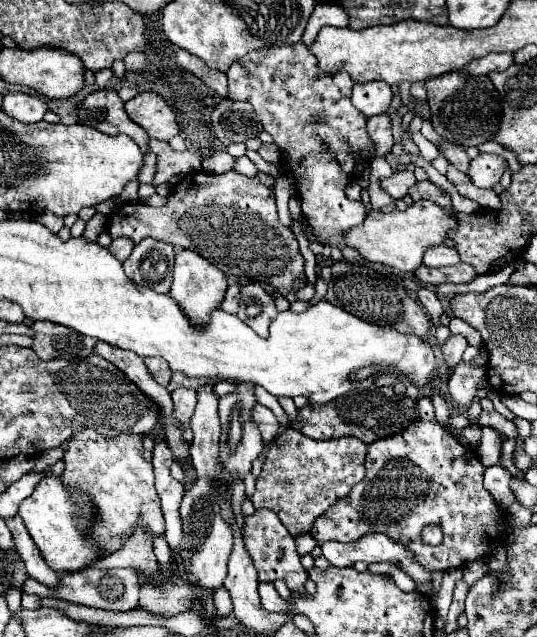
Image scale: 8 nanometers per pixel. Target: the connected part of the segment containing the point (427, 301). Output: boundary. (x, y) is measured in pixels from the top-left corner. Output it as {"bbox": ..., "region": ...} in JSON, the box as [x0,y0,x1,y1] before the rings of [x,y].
{"bbox":[417,288,443,328],"region":[[[421,288],[421,290],[417,292],[417,298],[419,298],[419,302],[425,306],[425,310],[427,310],[429,318],[431,318],[433,328],[437,328],[437,326],[441,324],[441,322],[439,322],[439,316],[443,314],[443,308],[441,308],[439,298],[437,298],[431,290],[427,290],[427,288]]]}

